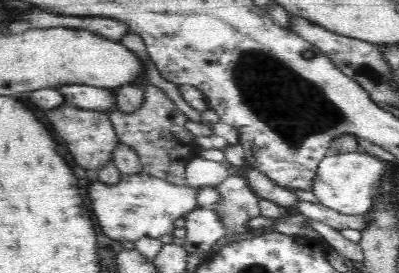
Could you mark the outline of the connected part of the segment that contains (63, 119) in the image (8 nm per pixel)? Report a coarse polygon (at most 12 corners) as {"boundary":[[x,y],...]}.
{"boundary":[[63,105],[47,121],[83,169],[95,171],[120,141],[103,112]]}

